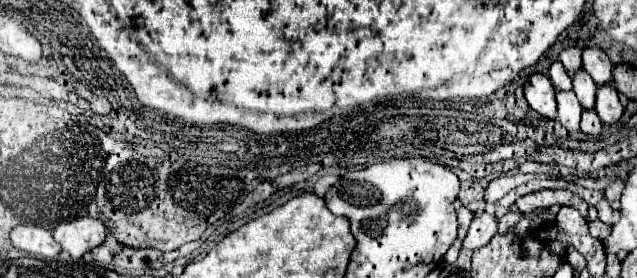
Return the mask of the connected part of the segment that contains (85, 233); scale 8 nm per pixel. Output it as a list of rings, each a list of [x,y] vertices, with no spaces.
[[[78,217],[74,221],[60,223],[52,233],[54,233],[54,239],[60,243],[60,247],[72,259],[82,259],[84,253],[104,243],[106,227],[98,219]]]

